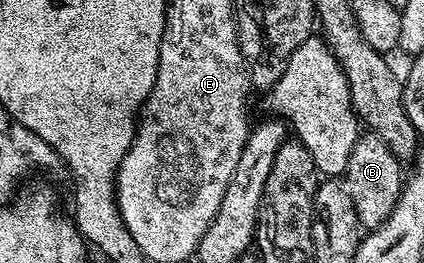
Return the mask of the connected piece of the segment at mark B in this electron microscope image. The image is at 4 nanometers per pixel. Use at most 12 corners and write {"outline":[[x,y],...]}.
{"outline":[[360,134],[345,186],[360,228],[379,227],[403,192],[401,161]]}

